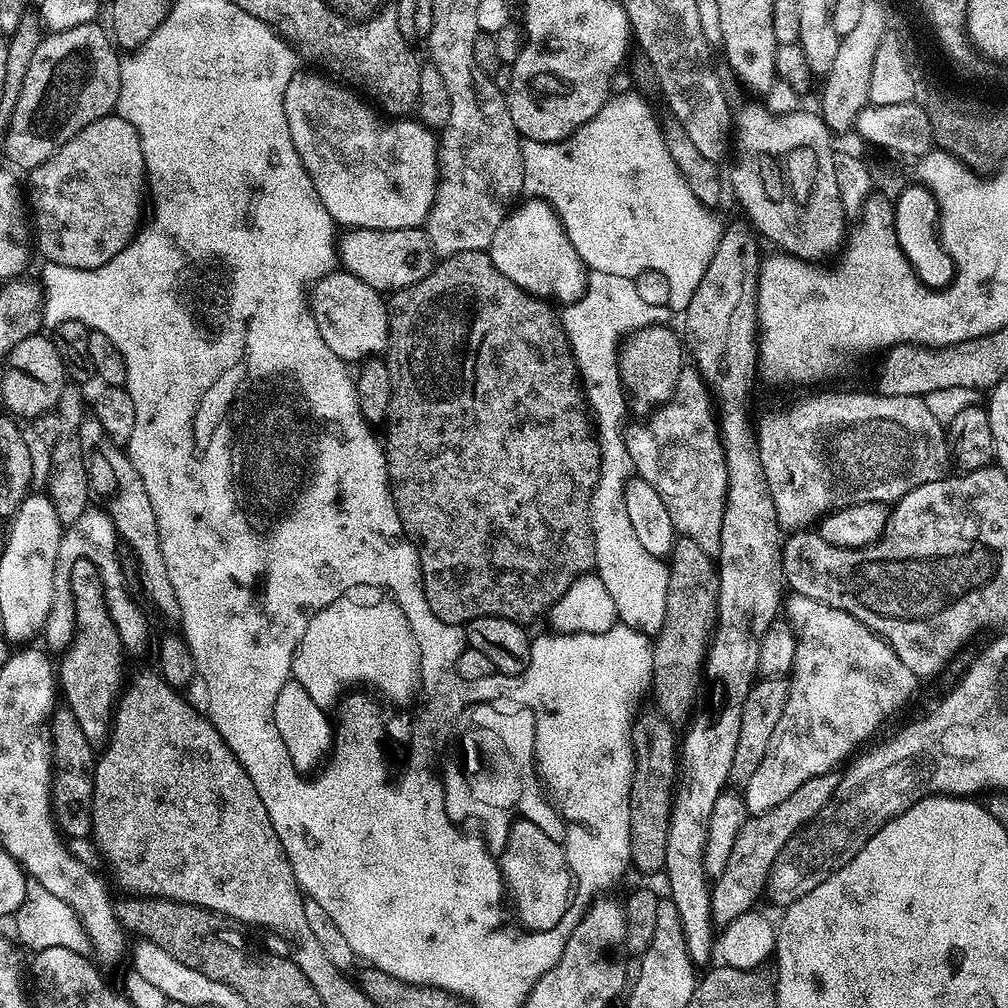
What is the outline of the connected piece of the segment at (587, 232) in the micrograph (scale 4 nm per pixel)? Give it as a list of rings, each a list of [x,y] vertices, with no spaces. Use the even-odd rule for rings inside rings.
[[[636,92],[613,95],[576,133],[553,144],[524,140],[522,143],[524,192],[529,197],[547,200],[568,230],[576,253],[592,272],[608,274],[608,252],[644,252],[644,271],[660,271],[666,276],[670,294],[668,307],[683,314],[698,290],[698,282],[714,258],[722,235],[722,225],[713,209],[694,196],[670,150],[665,129],[656,121],[652,108]]]

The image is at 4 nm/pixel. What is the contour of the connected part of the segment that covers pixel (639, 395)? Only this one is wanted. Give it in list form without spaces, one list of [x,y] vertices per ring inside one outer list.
[[[663,324],[637,328],[619,345],[620,382],[625,393],[629,397],[632,395],[640,404],[659,406],[669,400],[676,389],[680,372],[686,367],[685,345],[681,337],[677,333],[675,336],[670,329]]]

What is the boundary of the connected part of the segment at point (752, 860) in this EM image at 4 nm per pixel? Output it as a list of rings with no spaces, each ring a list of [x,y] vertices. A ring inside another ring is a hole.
[[[835,771],[810,778],[810,782],[802,782],[802,786],[798,786],[798,790],[794,790],[786,802],[778,802],[778,806],[770,810],[749,815],[738,830],[738,838],[734,838],[734,850],[730,850],[726,870],[715,877],[710,888],[713,925],[723,926],[734,922],[738,914],[746,914],[757,907],[756,899],[765,895],[768,875],[779,852],[796,831],[808,824],[832,800],[837,779]]]

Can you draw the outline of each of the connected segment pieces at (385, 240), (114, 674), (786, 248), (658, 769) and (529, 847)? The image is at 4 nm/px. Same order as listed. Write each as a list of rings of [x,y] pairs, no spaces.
[[[423,227],[380,230],[378,228],[351,228],[338,240],[338,260],[352,275],[377,289],[383,294],[391,294],[420,282],[434,267],[432,243]]]
[[[77,560],[70,574],[70,586],[76,611],[76,633],[63,653],[64,661],[58,664],[58,688],[69,703],[74,718],[78,718],[82,734],[86,734],[93,746],[100,746],[109,739],[114,709],[125,683],[123,664],[126,653],[120,644],[118,630],[107,613],[100,570],[94,562]]]
[[[767,103],[748,104],[734,116],[734,152],[740,157],[732,168],[732,192],[738,203],[749,216],[751,227],[758,230],[765,241],[773,240],[777,249],[801,260],[813,262],[824,258],[827,252],[835,253],[846,239],[846,217],[839,197],[835,156],[837,149],[832,148],[834,133],[826,121],[815,111],[775,113]]]
[[[637,715],[632,721],[634,767],[630,786],[630,864],[652,876],[663,873],[668,823],[672,817],[674,787],[678,776],[678,738],[663,716]]]
[[[526,814],[513,815],[504,835],[507,837],[507,851],[504,852],[504,860],[496,861],[494,868],[503,881],[506,900],[512,903],[516,911],[512,924],[507,925],[508,932],[529,935],[557,928],[578,898],[578,877],[575,869],[571,868],[564,845],[550,836],[550,830],[540,822],[526,818]]]

